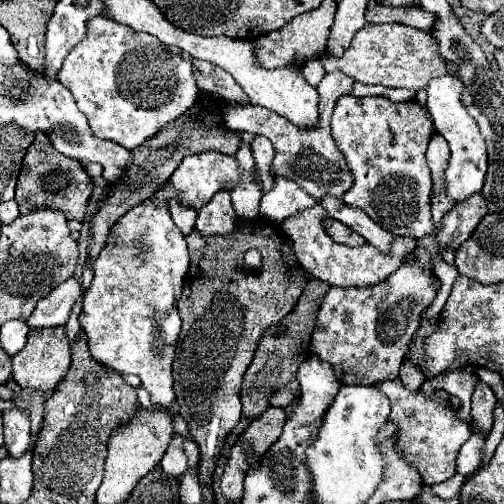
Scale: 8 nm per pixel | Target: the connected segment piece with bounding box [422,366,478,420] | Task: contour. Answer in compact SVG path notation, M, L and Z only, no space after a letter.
M464 366L462 370L452 370L448 374L438 374L434 378L428 378L422 384L422 392L433 396L434 391L446 390L450 396L458 396L462 400L460 416L464 420L470 420L470 396L474 394L474 386L478 382L478 374L474 366Z

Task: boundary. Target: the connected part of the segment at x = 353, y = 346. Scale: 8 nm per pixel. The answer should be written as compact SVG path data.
M418 248L394 274L370 288L332 286L320 306L316 332L310 350L330 362L340 384L374 384L396 378L406 346L420 326L420 318L434 302L434 256L428 248Z

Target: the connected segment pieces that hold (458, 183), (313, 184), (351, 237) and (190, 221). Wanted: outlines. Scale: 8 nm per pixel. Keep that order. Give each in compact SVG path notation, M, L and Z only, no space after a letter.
M456 76L436 78L428 84L428 110L434 120L434 130L448 140L450 152L452 152L450 164L446 170L446 194L454 202L462 202L470 194L480 192L484 186L486 170L488 170L486 140L480 134L476 120L468 114L466 106L462 104L462 92L464 92L464 84Z
M334 70L322 78L322 82L316 88L320 94L320 126L316 130L300 130L288 124L286 118L272 114L268 108L258 108L252 104L238 104L238 102L224 102L224 124L233 131L254 132L270 138L276 150L270 166L270 174L274 178L282 176L294 180L300 188L308 190L308 194L316 200L326 194L340 198L352 186L352 176L344 156L340 154L340 150L336 148L330 136L330 116L336 100L344 94L350 94L352 86L354 80L340 70Z
M326 218L326 220L322 222L322 226L324 226L326 234L328 234L334 242L338 242L338 244L344 244L344 246L362 246L362 244L366 242L360 234L356 234L354 230L350 230L348 226L344 226L344 224L338 222L338 220Z
M172 202L170 204L170 210L172 210L172 218L176 222L176 226L182 230L184 236L188 236L192 230L194 230L194 222L196 222L196 210L192 208L182 208L178 202Z

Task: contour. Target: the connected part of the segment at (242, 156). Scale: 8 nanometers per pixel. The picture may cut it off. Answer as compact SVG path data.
M246 142L240 144L240 150L236 152L236 158L238 158L238 164L242 168L242 172L250 172L254 168L254 158L252 158L252 152L250 152L250 146Z

